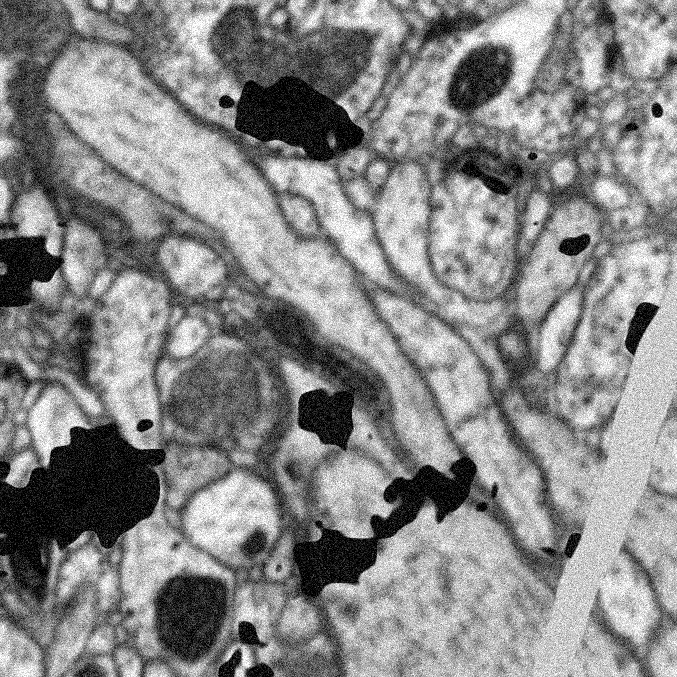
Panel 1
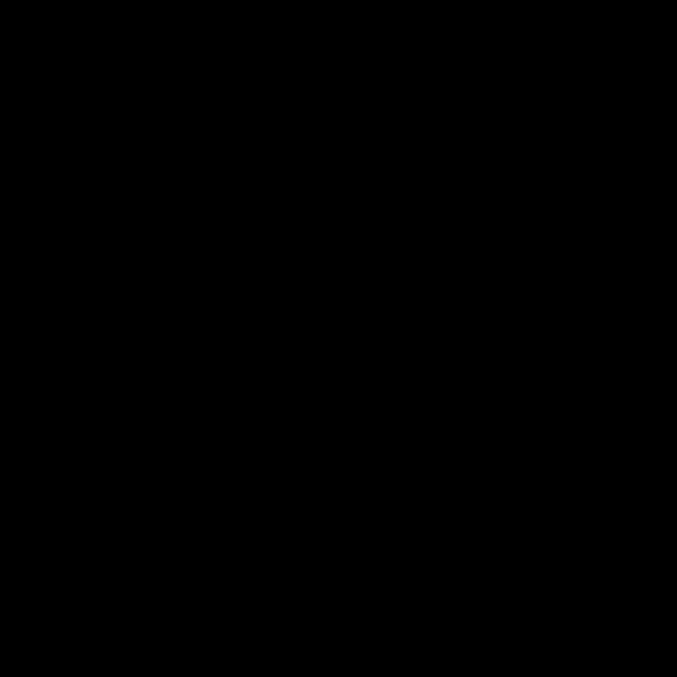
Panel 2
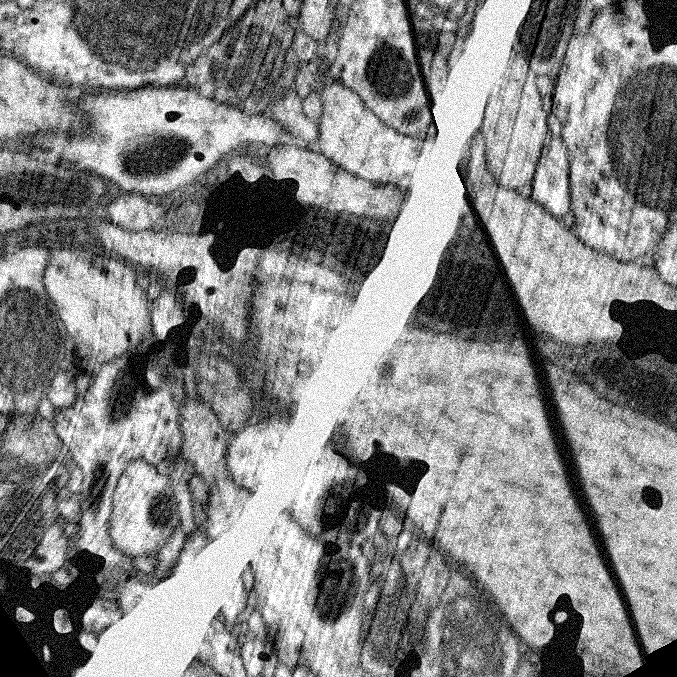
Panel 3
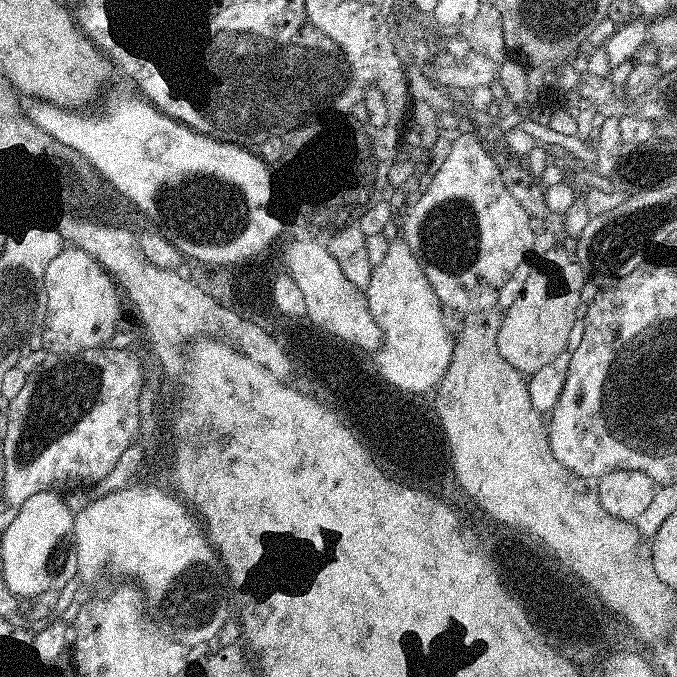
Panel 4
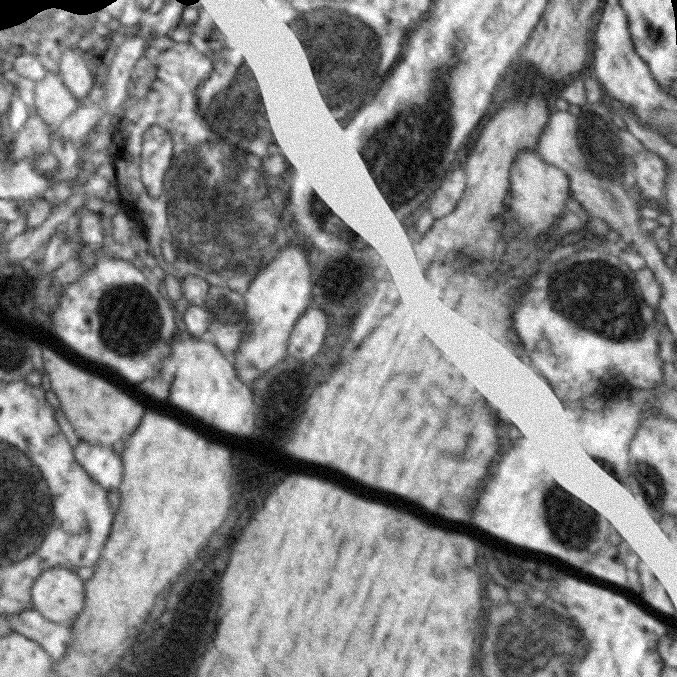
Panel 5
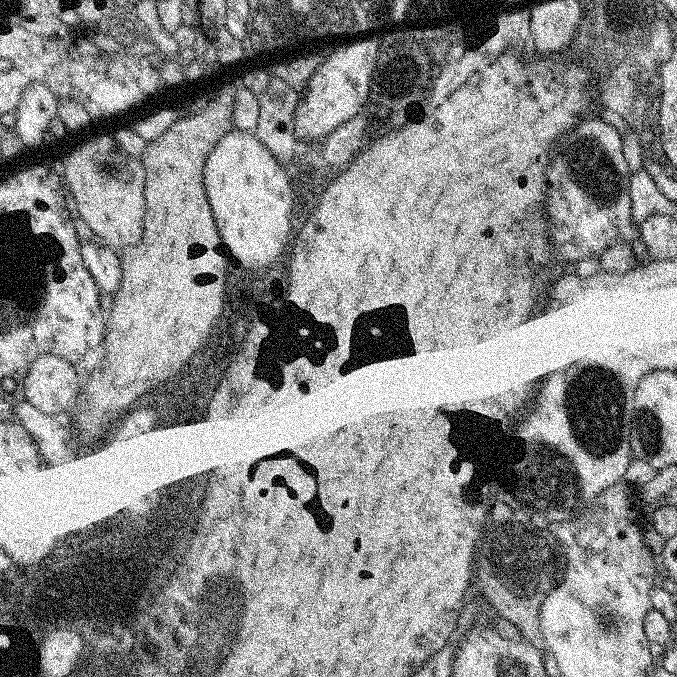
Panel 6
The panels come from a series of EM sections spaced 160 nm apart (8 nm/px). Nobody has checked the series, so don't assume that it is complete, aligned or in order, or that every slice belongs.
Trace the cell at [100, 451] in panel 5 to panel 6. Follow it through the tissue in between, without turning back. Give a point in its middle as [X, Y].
[105, 269]

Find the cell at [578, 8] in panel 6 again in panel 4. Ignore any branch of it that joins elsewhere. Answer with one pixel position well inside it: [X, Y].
[83, 311]

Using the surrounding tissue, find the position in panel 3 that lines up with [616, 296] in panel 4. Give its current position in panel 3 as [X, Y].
[574, 77]

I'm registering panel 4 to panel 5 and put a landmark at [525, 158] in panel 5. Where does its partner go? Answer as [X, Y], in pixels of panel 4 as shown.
[70, 234]

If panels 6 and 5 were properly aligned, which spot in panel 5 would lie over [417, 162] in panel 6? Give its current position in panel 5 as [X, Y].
[380, 348]

